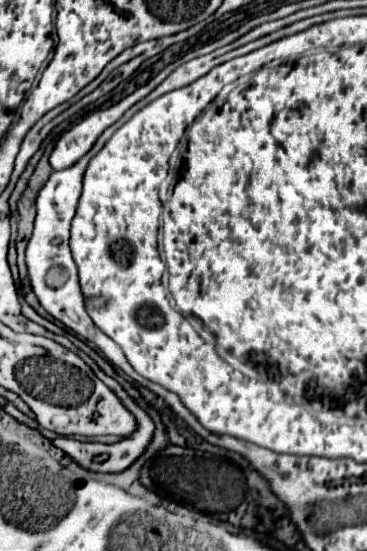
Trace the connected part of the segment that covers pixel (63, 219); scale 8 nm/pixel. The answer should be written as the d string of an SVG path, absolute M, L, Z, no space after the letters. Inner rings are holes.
M118 122L112 124L106 134L102 134L96 144L92 146L92 150L80 158L72 168L66 168L66 170L60 170L60 172L52 172L50 180L44 184L44 188L38 192L38 198L36 198L36 208L38 208L38 216L36 216L36 222L34 222L34 232L28 240L28 246L26 246L26 268L28 268L28 278L30 278L30 286L32 286L32 292L36 294L36 298L40 300L40 304L44 306L44 310L56 318L58 322L62 322L68 330L72 330L74 334L82 336L84 340L96 344L104 354L106 358L118 366L126 376L130 376L134 382L138 382L140 386L152 390L156 396L164 398L166 404L170 408L180 408L180 416L184 422L192 420L194 422L194 416L182 406L180 398L168 390L164 390L162 386L142 378L136 374L134 368L128 366L128 360L126 356L122 354L122 350L118 348L116 342L112 342L102 330L98 330L98 326L94 326L92 318L88 316L86 308L84 308L84 296L80 292L80 284L78 284L78 272L76 272L76 264L70 256L70 246L68 246L68 238L70 238L70 222L76 214L76 206L78 206L78 198L82 194L82 176L86 172L86 166L88 162L98 154L98 150L110 140L110 136L118 130Z

